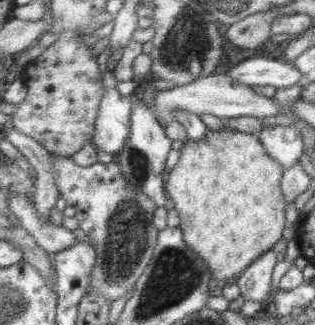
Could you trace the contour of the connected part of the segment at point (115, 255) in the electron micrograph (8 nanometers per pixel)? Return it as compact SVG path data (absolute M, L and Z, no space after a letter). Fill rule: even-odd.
M53 154L53 158L54 176L61 197L66 200L67 206L75 210L75 218L80 224L79 229L90 238L90 242L92 241L93 247L97 250L96 267L93 268L93 279L88 293L94 291L112 303L136 287L136 282L152 260L159 233L153 225L153 215L157 208L148 196L132 190L132 187L126 183L122 169L116 160L110 163L96 162L90 166L80 166L66 156Z

